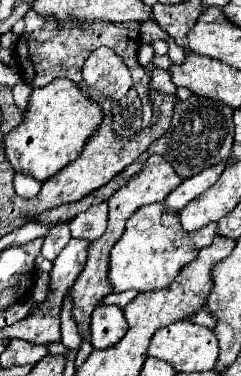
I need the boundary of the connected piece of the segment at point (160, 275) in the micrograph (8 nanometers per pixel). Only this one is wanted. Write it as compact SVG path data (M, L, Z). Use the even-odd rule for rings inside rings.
M149 204L139 208L129 220L123 236L111 250L111 264L109 264L109 282L113 292L137 290L137 292L151 292L167 288L177 272L195 260L197 252L203 246L213 242L217 232L217 224L207 224L203 230L185 232L177 220L177 214L165 212L161 204Z

